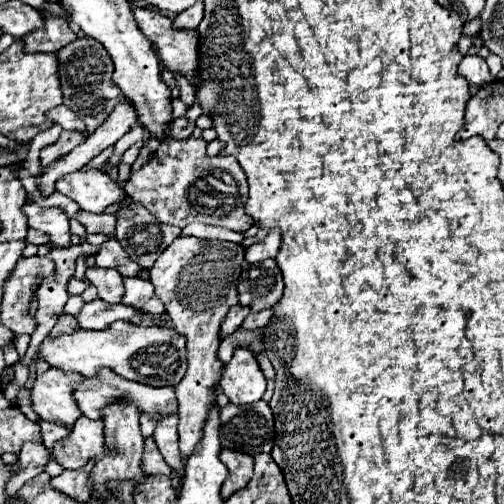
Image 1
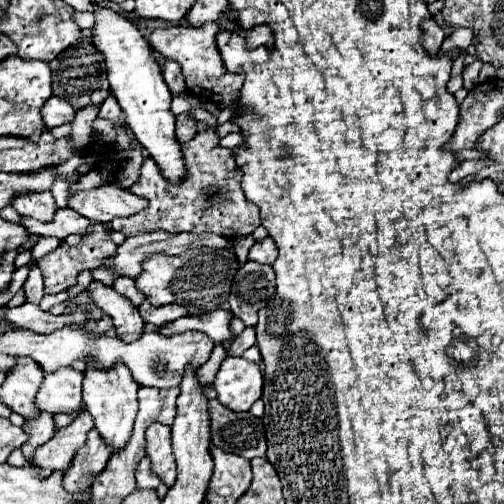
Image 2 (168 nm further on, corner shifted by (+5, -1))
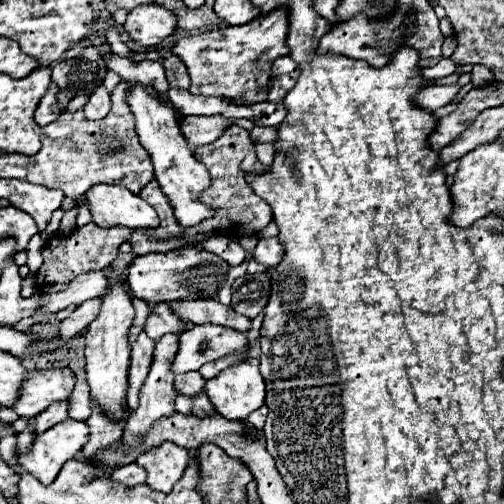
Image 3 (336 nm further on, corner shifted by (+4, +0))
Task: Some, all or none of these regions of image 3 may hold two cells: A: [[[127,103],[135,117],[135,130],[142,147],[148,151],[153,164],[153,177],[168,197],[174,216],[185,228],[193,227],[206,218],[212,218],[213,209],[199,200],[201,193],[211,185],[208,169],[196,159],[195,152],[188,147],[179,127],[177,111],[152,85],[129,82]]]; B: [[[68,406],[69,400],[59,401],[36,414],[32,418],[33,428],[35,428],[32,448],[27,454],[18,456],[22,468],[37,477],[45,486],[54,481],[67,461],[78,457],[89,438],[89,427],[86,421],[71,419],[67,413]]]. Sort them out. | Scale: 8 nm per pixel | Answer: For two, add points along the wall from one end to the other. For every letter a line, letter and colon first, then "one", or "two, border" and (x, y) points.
A: one
B: two, border (68, 417), (58, 421), (33, 438)

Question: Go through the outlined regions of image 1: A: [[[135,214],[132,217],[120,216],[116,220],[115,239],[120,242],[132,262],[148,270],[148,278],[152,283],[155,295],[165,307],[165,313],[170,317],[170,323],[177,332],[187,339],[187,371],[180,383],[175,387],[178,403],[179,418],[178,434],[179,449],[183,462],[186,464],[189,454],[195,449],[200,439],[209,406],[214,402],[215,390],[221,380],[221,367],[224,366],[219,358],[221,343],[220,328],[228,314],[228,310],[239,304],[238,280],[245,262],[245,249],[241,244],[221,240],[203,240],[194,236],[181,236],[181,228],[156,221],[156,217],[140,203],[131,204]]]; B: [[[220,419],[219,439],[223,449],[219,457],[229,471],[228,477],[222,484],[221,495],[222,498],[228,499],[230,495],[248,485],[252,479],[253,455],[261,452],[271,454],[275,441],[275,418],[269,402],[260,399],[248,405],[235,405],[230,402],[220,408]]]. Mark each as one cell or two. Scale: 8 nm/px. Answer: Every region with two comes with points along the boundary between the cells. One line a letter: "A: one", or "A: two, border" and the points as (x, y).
A: two, border (180, 236), (155, 259), (148, 271)
B: two, border (223, 448), (227, 447), (252, 455)

